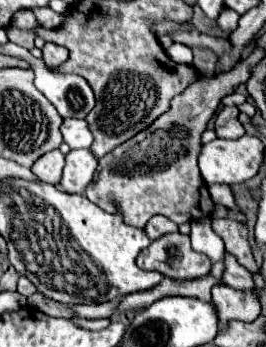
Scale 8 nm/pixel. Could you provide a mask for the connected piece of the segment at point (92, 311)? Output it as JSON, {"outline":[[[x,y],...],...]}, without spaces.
{"outline":[[[120,299],[110,301],[110,303],[100,303],[100,305],[72,305],[72,309],[78,313],[78,317],[102,319],[102,317],[112,317],[118,305],[120,305]]]}

